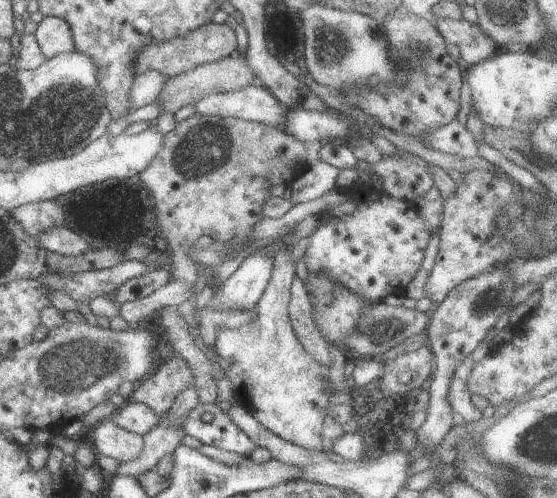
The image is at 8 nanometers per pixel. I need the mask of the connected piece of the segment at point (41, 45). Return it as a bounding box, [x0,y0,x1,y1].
[34,16,74,60]

